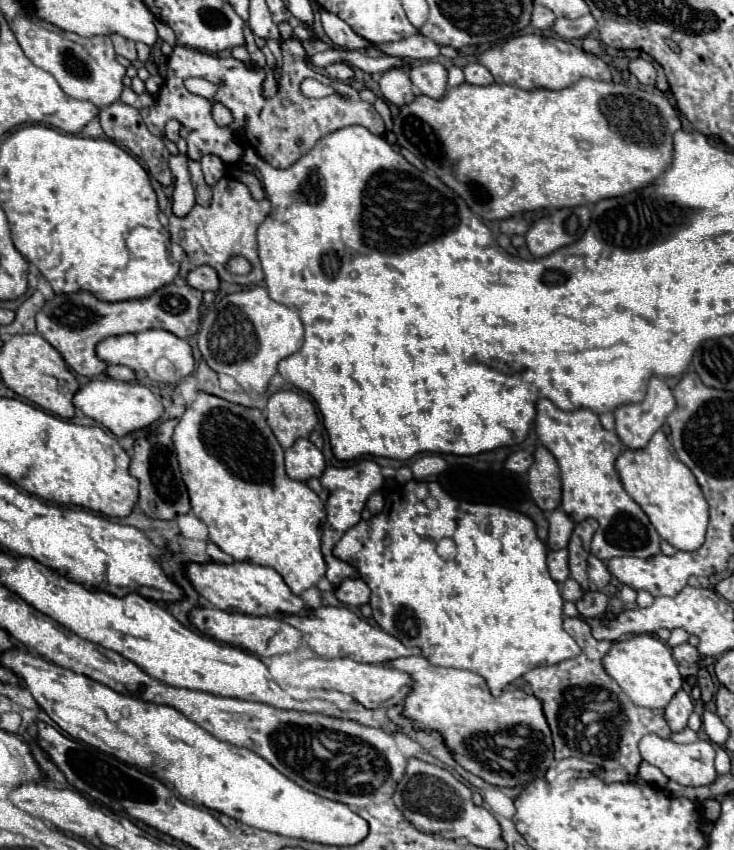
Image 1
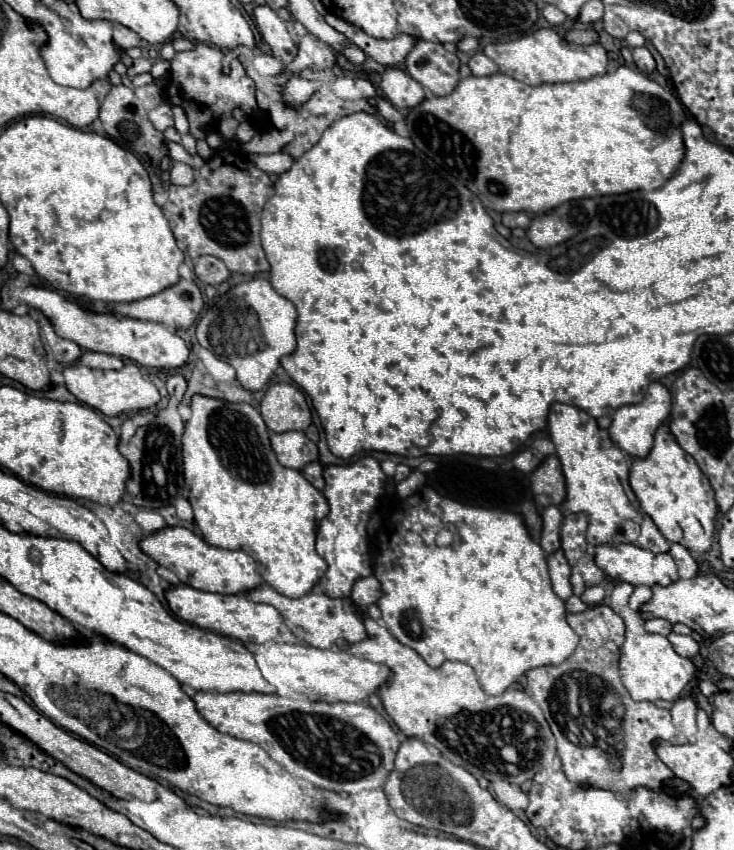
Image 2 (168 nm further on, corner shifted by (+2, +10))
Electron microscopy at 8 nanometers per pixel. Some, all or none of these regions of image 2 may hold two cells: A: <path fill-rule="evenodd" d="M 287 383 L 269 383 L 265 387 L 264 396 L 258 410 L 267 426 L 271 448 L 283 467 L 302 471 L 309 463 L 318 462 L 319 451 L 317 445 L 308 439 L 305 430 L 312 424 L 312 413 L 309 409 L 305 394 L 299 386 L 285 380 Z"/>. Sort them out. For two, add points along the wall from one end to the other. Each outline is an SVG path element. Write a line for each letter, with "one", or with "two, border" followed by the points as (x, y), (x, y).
A: two, border (270, 432), (283, 432), (287, 430), (300, 430), (303, 432)

